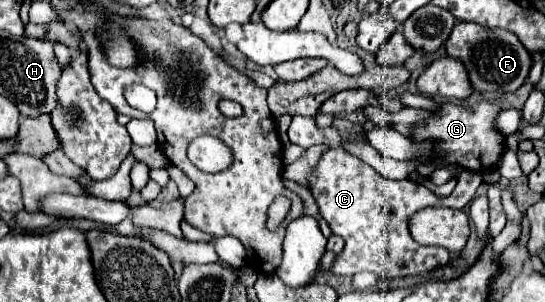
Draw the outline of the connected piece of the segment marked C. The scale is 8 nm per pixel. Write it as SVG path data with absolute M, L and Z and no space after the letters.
M294 116L286 134L290 142L296 142L302 148L310 148L314 144L330 146L330 150L322 154L320 162L312 170L310 192L318 204L320 216L328 222L332 232L342 236L346 242L344 250L332 262L330 268L332 274L354 276L356 272L372 272L380 280L404 278L436 270L450 262L450 252L446 248L420 246L418 242L414 242L414 238L410 238L408 232L408 220L416 210L422 210L426 206L450 206L450 208L456 208L456 204L468 206L478 186L484 182L480 174L470 174L468 170L462 170L454 192L448 198L438 198L430 194L430 190L408 178L400 182L382 178L372 166L344 152L340 134L334 128L322 130L316 126L314 118Z

